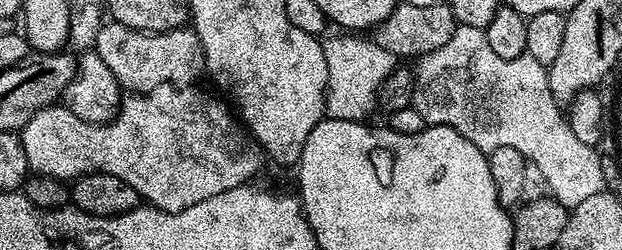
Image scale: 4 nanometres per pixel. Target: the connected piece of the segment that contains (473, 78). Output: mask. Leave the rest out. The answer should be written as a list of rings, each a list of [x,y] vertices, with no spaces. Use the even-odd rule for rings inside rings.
[[[457,25],[450,41],[419,58],[417,65],[420,66],[414,69],[416,82],[412,88],[411,108],[416,109],[425,126],[450,127],[470,139],[470,143],[486,155],[498,147],[515,147],[531,164],[541,168],[551,196],[569,210],[605,190],[606,173],[597,153],[599,150],[575,138],[561,106],[550,91],[547,66],[538,63],[538,59],[529,53],[523,53],[518,59],[501,59],[490,43],[486,43],[484,30]]]

